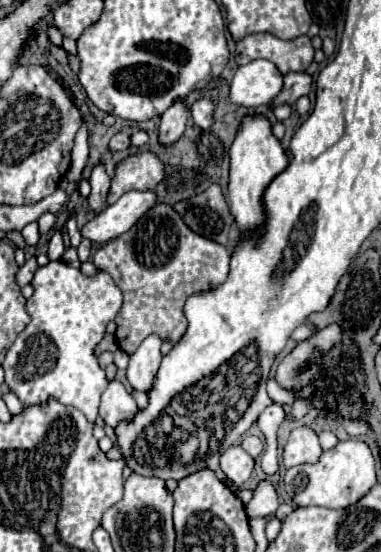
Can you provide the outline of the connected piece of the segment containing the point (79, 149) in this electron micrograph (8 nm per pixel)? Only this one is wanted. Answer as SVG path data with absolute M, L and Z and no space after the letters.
M82 125L80 133L76 135L76 141L74 141L74 149L72 149L72 163L70 163L70 169L68 169L68 181L70 183L78 183L82 177L82 169L88 161L88 141L86 141L88 133L86 133L86 125Z

